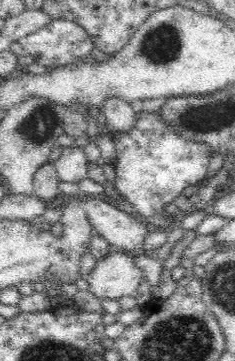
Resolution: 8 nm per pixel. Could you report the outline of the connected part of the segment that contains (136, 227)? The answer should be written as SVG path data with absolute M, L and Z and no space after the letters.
M84 197L83 206L93 232L112 248L129 254L144 253L144 238L151 229L142 220L98 197Z

